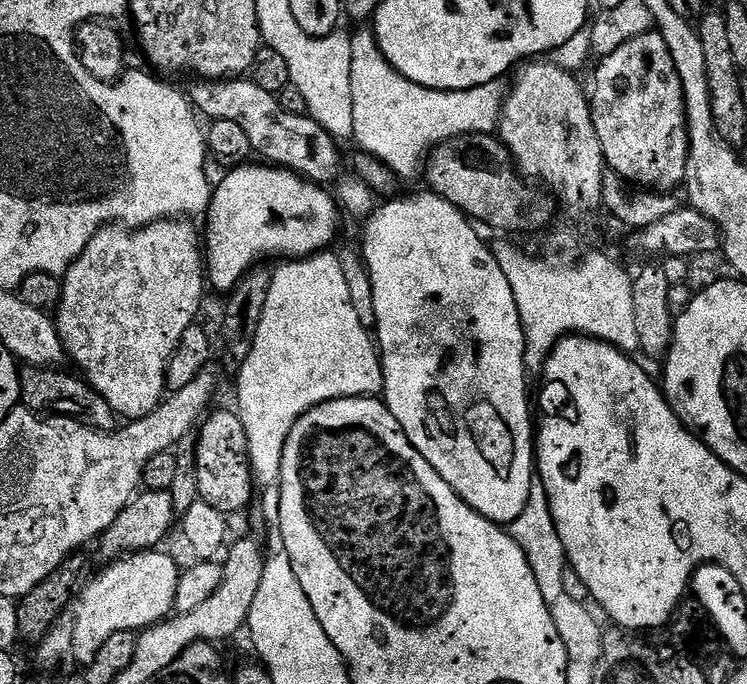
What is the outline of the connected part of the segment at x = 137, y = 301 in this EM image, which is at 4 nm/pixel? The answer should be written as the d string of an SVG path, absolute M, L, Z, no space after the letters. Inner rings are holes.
M169 218L156 220L135 230L123 226L100 228L94 234L94 238L90 238L86 250L82 250L82 254L68 267L62 277L64 289L60 295L60 303L54 309L54 319L60 341L64 344L64 351L70 360L81 368L79 371L83 379L87 380L98 394L102 394L102 398L106 398L106 402L116 412L117 417L128 422L141 420L143 416L151 414L159 404L164 403L168 388L168 367L172 355L176 353L182 342L182 334L186 334L186 330L198 320L196 315L200 312L200 303L204 300L204 288L206 289L206 260L202 255L202 240L198 235L198 228L196 232L192 224L195 223L188 218Z

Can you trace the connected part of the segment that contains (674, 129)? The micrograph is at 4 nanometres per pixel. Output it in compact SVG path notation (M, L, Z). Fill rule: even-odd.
M653 30L626 42L626 46L618 46L618 50L614 50L614 54L603 57L599 63L600 65L596 68L596 85L593 86L592 92L590 88L590 103L592 105L594 130L598 130L598 142L602 142L602 154L607 167L625 181L637 180L638 183L645 184L643 186L645 189L655 190L657 193L668 194L676 190L674 188L678 187L679 184L681 187L688 175L688 115L686 114L682 82L678 78L678 70L674 70L674 58L670 58L670 50L666 46L666 42L660 37L659 32Z

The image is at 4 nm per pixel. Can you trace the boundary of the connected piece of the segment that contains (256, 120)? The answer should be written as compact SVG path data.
M252 78L197 79L195 83L190 91L195 111L201 117L208 116L209 121L225 120L242 126L242 131L250 138L253 153L269 165L289 169L313 182L335 181L341 175L341 145L336 139L325 128L318 126L311 116L288 113L275 95L262 90Z

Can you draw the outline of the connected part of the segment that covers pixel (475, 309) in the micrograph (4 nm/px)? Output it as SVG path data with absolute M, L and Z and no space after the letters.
M424 190L421 196L406 196L400 199L392 198L381 203L367 219L364 248L362 247L363 261L373 284L374 310L377 314L374 340L384 366L383 403L387 404L388 412L394 414L396 423L402 426L405 438L412 444L412 451L417 452L421 460L425 460L429 468L433 468L468 507L495 524L511 526L514 518L518 518L518 514L522 514L522 509L526 507L534 483L534 408L533 405L532 408L528 405L530 373L524 366L524 331L518 318L518 304L514 302L514 292L510 290L506 274L502 274L502 266L498 266L495 251L490 244L488 248L487 242L476 233L477 225L459 208L431 190Z

